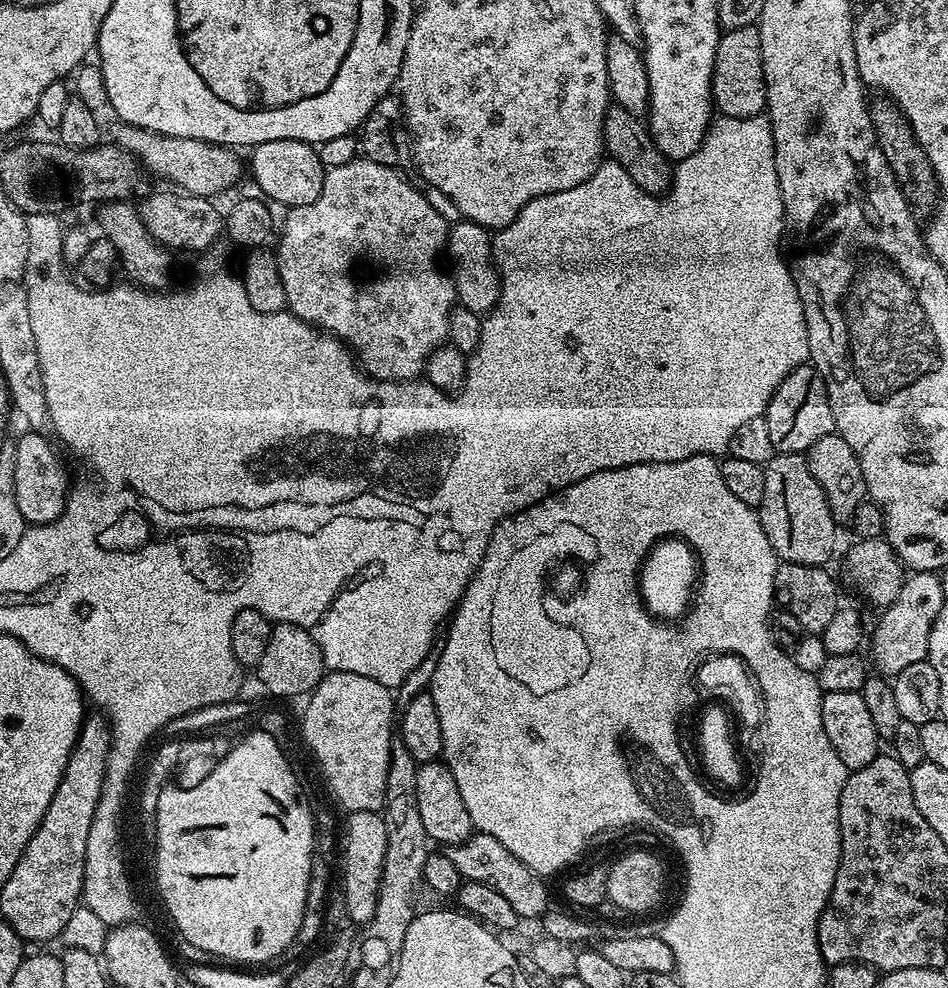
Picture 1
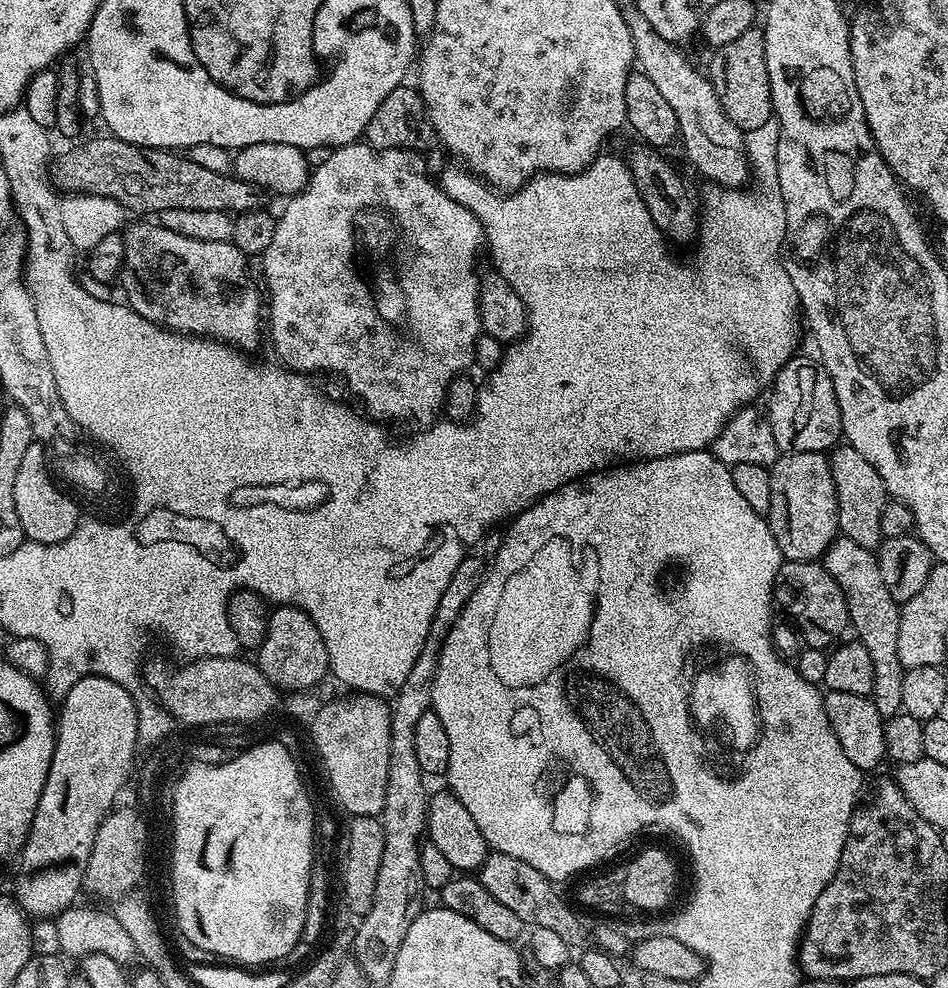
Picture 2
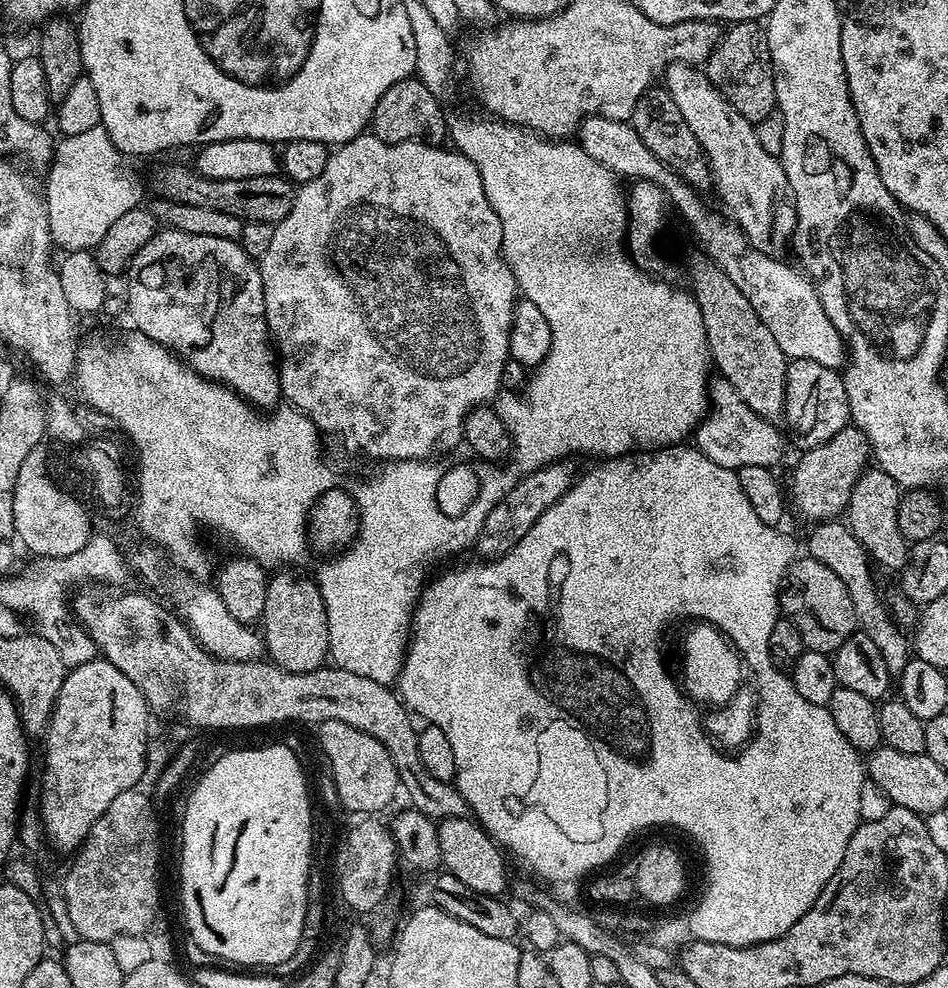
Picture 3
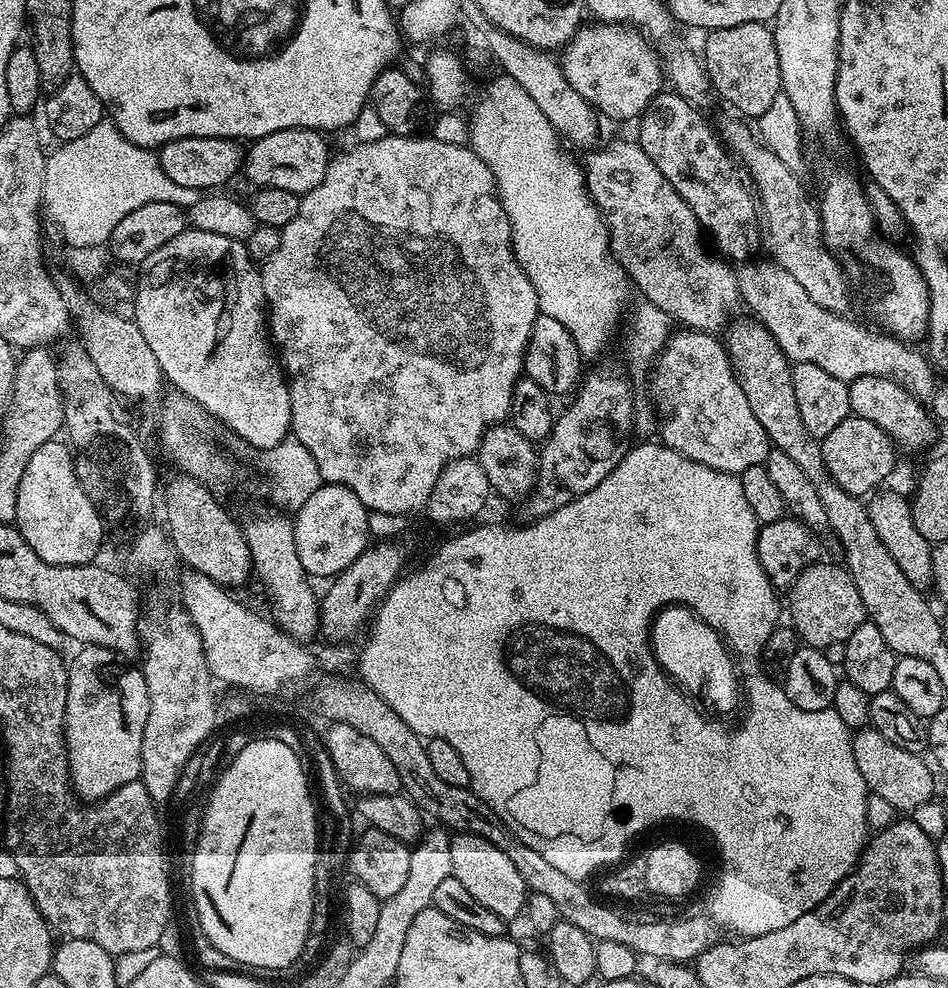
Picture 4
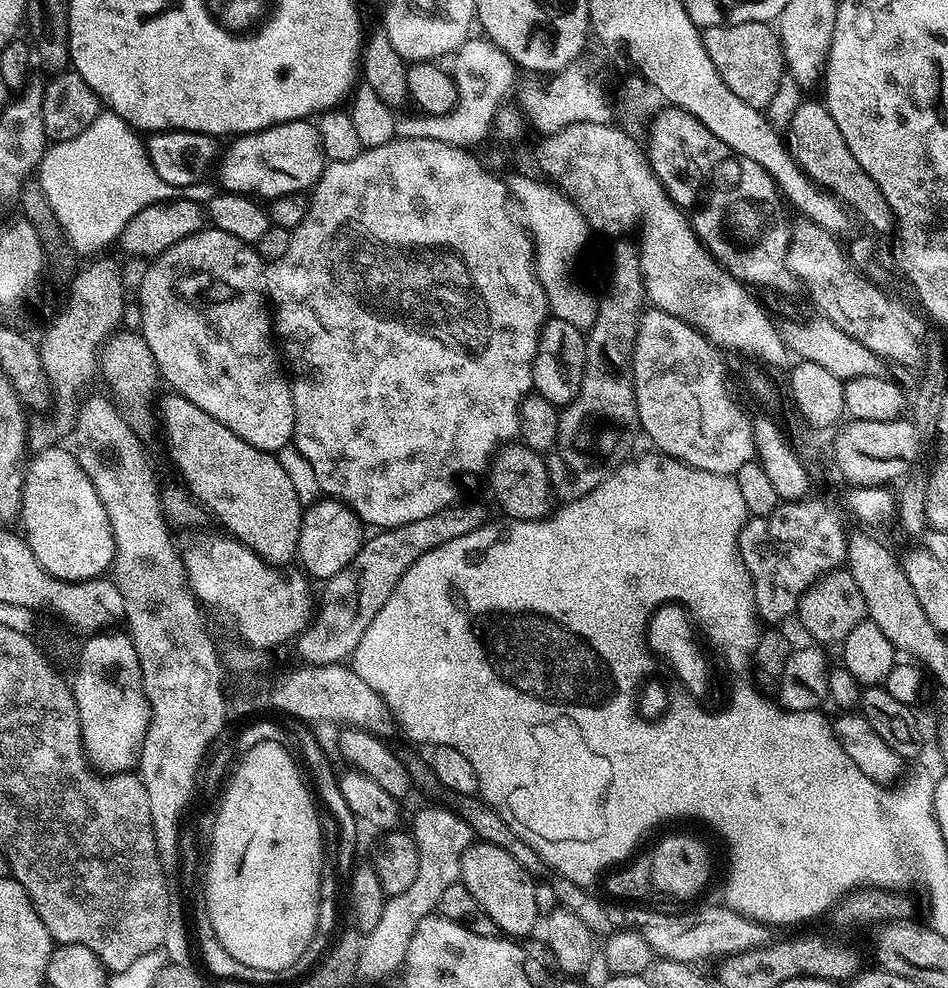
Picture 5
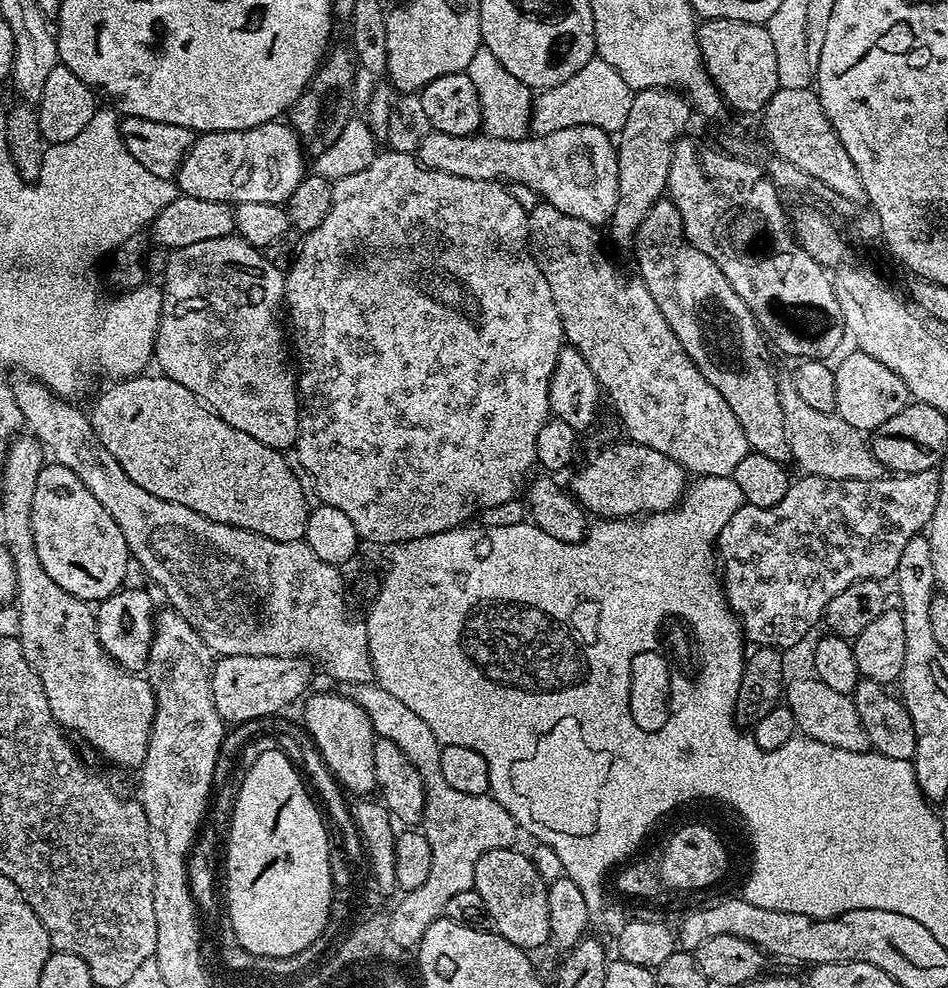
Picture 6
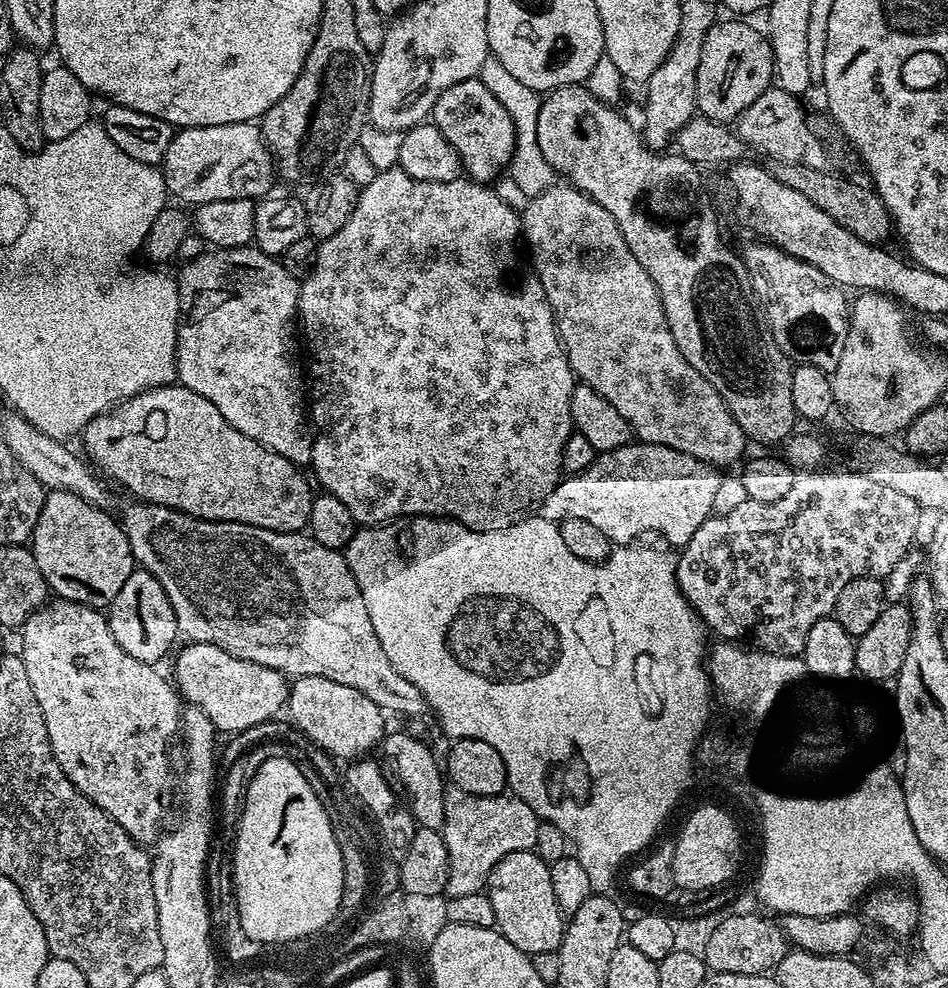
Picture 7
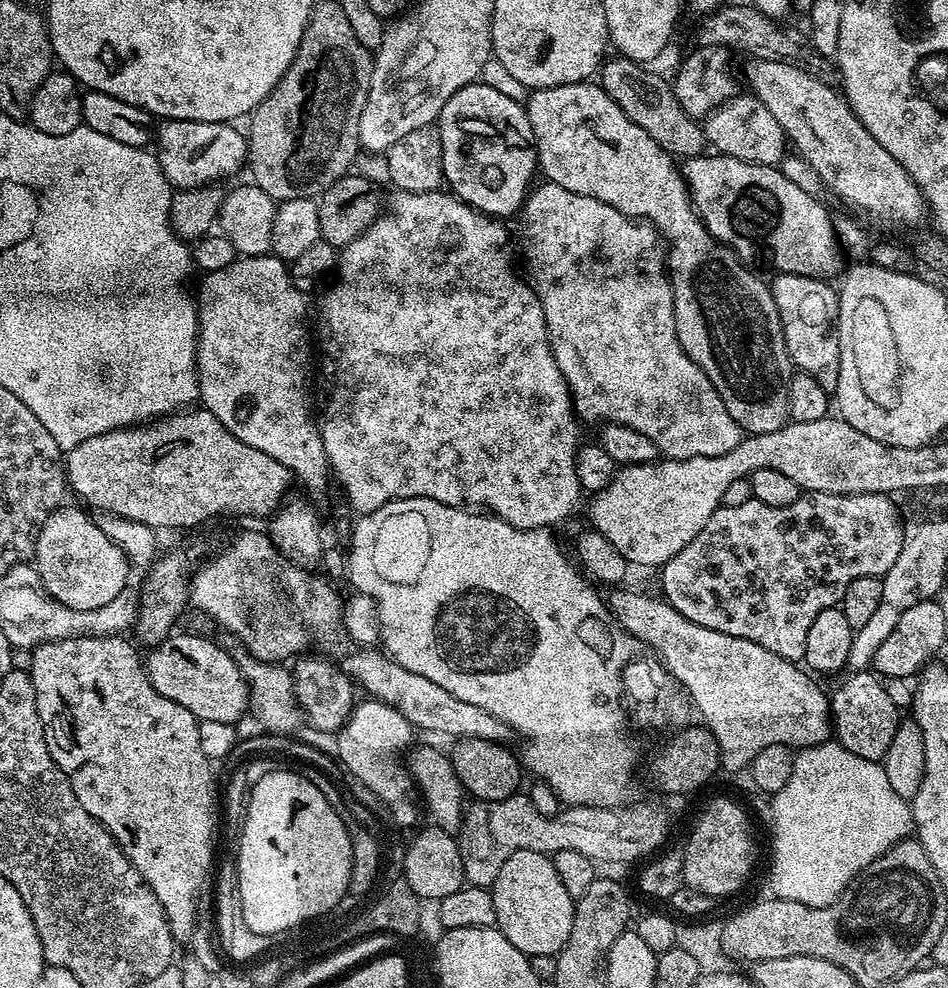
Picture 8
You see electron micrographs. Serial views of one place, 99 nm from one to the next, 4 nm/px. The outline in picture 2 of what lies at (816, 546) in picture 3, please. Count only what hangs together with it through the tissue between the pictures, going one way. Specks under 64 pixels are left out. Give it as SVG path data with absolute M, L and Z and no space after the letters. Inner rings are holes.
M840 534L824 552L822 563L846 598L848 619L855 639L866 646L866 650L870 650L870 658L874 658L874 690L870 699L874 706L878 706L880 716L897 716L902 710L902 678L906 671L898 658L900 605L882 578L877 553Z

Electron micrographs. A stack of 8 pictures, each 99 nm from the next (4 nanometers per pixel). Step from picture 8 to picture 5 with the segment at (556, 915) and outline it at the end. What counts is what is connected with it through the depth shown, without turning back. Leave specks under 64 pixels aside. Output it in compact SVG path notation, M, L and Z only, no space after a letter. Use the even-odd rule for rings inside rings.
M474 842L462 854L462 870L460 871L459 883L464 884L466 886L466 890L470 890L470 894L474 894L474 898L478 898L478 906L482 906L482 910L484 911L484 913L486 913L486 915L488 915L490 918L494 918L494 922L497 926L499 926L501 933L503 933L505 937L521 938L520 936L526 935L527 932L535 926L536 919L541 919L542 916L540 907L538 906L538 902L534 899L534 890L536 889L537 881L535 879L532 880L532 875L533 873L529 871L529 869L526 869L521 866L518 861L511 856L509 852L507 852L506 850L502 850L501 848L499 848L498 845L485 844L483 842Z

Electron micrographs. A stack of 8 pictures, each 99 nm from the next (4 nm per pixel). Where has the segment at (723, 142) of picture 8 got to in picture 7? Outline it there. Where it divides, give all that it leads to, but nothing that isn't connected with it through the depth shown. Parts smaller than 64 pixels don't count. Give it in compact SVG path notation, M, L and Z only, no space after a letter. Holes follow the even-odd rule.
M775 86L763 92L753 105L740 115L735 123L735 131L751 149L766 153L769 159L798 162L814 169L826 170L828 152L821 138L812 130L810 122L801 106L801 99Z

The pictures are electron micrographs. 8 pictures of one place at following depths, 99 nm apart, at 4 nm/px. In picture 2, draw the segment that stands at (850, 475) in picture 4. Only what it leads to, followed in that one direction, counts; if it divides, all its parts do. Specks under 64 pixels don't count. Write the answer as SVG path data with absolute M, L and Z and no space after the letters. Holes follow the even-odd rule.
M789 452L776 457L770 469L770 510L766 517L768 528L778 542L784 560L819 561L838 535L838 502L836 483L832 477L829 457L823 452Z

